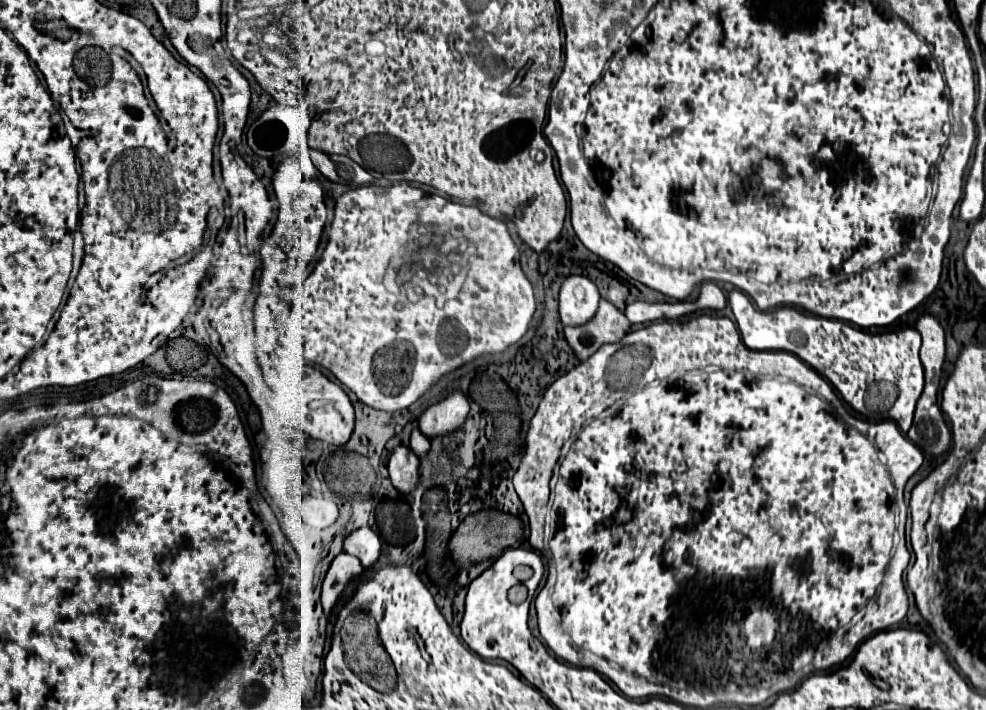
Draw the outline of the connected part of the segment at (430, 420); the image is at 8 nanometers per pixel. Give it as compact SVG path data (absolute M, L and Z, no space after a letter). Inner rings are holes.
M453 391L439 403L427 407L419 417L419 429L427 437L437 437L455 431L463 425L469 413L469 403L463 391Z

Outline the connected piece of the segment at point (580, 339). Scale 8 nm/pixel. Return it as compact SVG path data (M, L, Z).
M601 299L599 309L591 321L579 327L565 327L565 339L569 341L577 357L585 361L601 345L623 339L623 335L629 329L631 329L631 323L625 319L625 315L607 299Z

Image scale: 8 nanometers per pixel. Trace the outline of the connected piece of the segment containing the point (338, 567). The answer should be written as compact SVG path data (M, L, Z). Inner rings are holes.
M341 553L333 559L327 577L323 581L323 593L321 593L321 601L323 601L323 609L325 613L331 611L331 607L335 605L335 601L339 599L339 595L343 593L345 585L353 579L359 577L363 573L363 565L359 563L357 557Z

